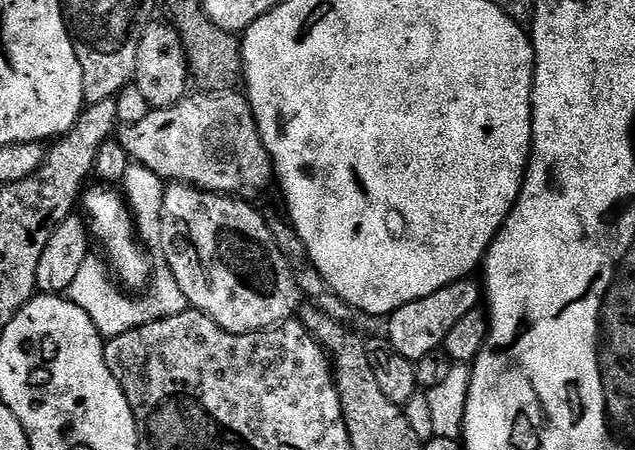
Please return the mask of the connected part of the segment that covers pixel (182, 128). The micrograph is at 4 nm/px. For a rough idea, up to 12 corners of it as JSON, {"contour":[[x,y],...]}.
{"contour":[[198,92],[120,135],[167,183],[272,186],[249,101]]}

